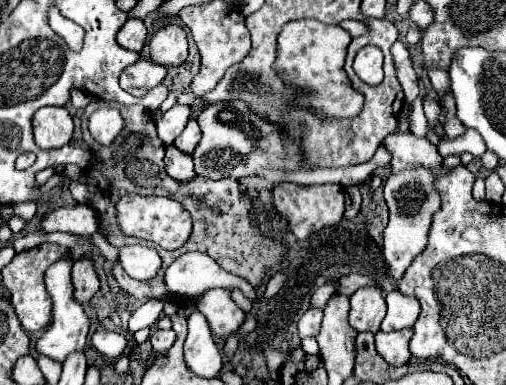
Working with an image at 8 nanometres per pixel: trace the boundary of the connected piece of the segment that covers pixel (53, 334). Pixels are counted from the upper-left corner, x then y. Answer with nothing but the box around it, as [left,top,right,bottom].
[36,254,90,362]

